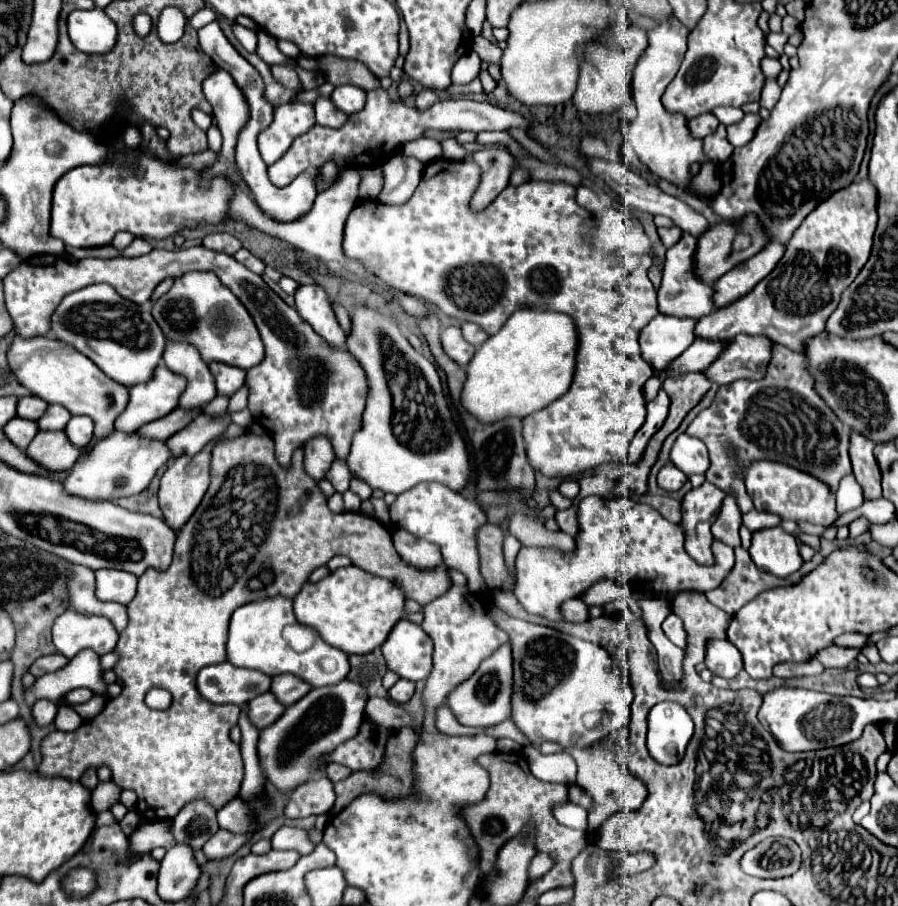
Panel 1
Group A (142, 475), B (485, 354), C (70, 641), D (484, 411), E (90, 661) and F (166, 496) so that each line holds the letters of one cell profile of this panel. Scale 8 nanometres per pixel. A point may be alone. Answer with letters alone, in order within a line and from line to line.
A
B D
C
E
F

